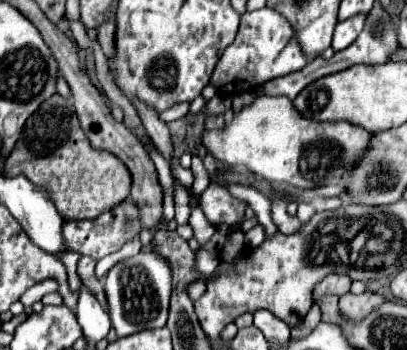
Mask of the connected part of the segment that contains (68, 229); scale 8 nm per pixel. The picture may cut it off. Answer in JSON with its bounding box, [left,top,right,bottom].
[62,200,142,260]

